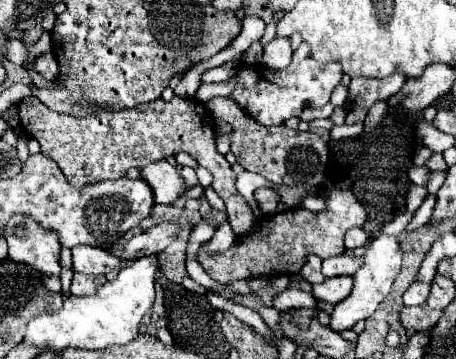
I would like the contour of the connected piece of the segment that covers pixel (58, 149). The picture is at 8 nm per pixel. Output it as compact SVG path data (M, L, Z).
M30 96L20 100L20 104L16 104L16 110L22 130L40 142L42 154L60 166L70 186L74 188L102 180L116 180L126 176L130 168L144 168L150 162L164 160L178 152L188 152L214 176L212 188L226 204L228 222L234 234L248 234L248 230L254 226L254 214L248 202L236 190L236 174L232 172L228 160L216 150L214 128L198 114L198 110L206 110L206 106L198 100L194 102L174 96L170 102L164 102L160 98L146 102L144 106L134 106L132 110L92 112L84 118L72 118L72 114L48 110L36 96Z

